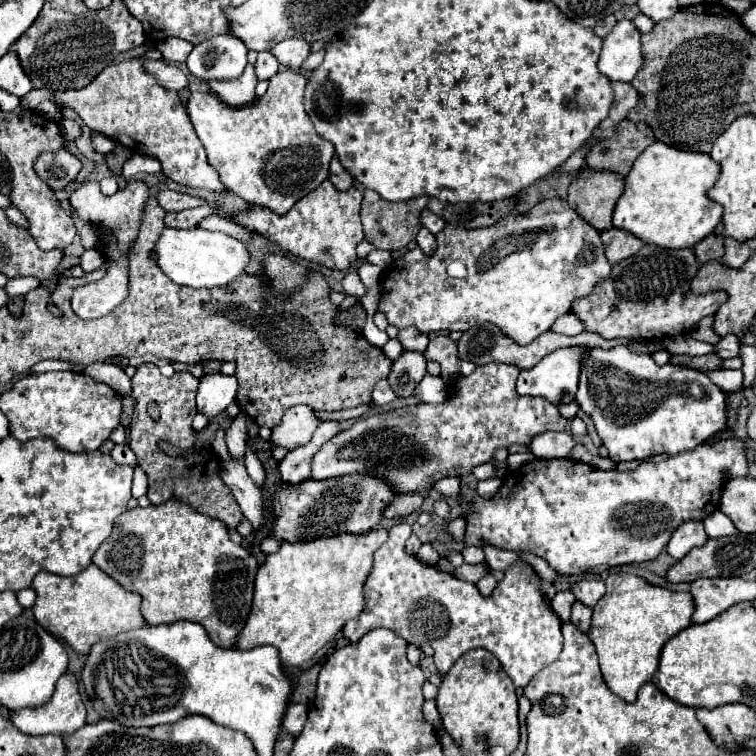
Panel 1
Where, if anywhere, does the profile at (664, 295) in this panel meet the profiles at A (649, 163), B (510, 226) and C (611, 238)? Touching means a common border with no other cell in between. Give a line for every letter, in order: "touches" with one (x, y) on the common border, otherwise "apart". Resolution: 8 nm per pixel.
A: touches (667, 247)
B: touches (592, 290)
C: touches (628, 256)

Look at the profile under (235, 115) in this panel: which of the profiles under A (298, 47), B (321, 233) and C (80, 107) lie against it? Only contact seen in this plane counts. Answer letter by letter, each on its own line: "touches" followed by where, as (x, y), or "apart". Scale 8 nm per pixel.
A: touches (290, 68)
B: touches (292, 206)
C: touches (205, 150)

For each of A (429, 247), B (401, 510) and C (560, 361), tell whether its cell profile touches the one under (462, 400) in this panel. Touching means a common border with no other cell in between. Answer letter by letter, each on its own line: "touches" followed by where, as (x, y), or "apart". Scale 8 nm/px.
A: apart
B: touches (409, 493)
C: touches (532, 396)

